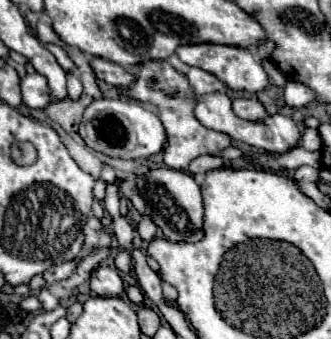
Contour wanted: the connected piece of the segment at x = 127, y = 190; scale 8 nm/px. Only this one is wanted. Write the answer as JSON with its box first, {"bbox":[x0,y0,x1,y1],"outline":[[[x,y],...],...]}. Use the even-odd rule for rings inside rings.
{"bbox":[121,168,203,242],"outline":[[[151,168],[147,174],[121,178],[121,196],[127,198],[133,208],[155,222],[157,228],[163,230],[165,238],[173,242],[197,242],[203,238],[203,200],[199,184],[185,170],[173,168]]]}

